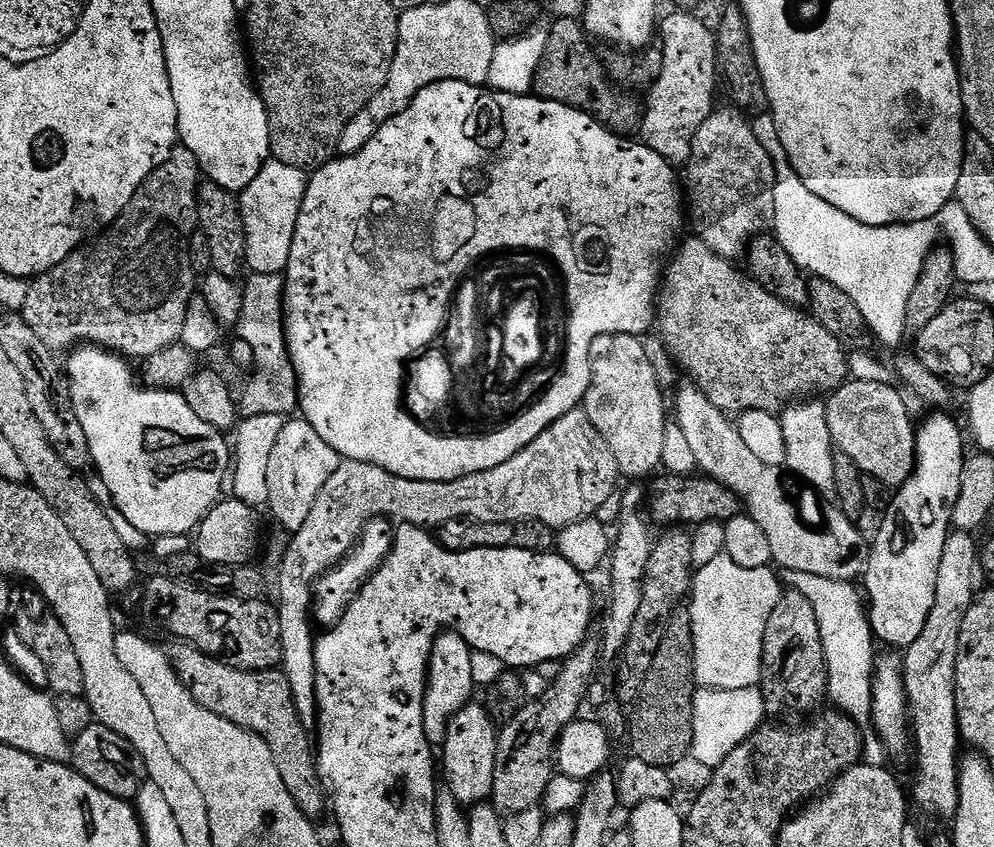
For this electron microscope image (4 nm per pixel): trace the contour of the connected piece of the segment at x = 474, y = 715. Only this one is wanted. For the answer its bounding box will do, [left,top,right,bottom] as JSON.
[442,702,498,806]

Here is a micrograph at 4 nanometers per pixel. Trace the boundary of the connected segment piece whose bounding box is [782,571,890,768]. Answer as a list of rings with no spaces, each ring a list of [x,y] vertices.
[[[785,571],[783,583],[791,591],[802,594],[810,606],[814,606],[814,614],[818,618],[818,630],[822,638],[824,665],[828,667],[829,701],[833,700],[835,707],[853,721],[861,730],[860,755],[866,766],[885,767],[889,762],[890,753],[882,742],[882,738],[873,727],[872,722],[872,678],[874,661],[878,652],[872,649],[874,637],[872,623],[868,620],[865,605],[862,603],[862,592],[855,583],[834,578],[822,578],[822,574],[806,574],[805,572]]]

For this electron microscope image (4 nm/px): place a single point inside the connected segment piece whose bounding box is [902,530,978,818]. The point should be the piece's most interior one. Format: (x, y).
(929, 664)

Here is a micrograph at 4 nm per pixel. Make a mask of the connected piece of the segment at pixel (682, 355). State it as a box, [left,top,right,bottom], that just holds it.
[658,238,849,414]

